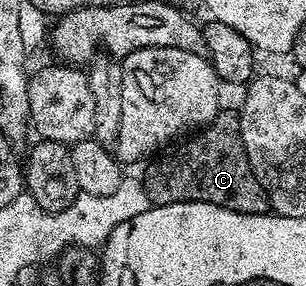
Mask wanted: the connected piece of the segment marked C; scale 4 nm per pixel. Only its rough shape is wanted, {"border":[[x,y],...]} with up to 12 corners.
{"border":[[238,114],[172,142],[146,164],[151,204],[264,214]]}

